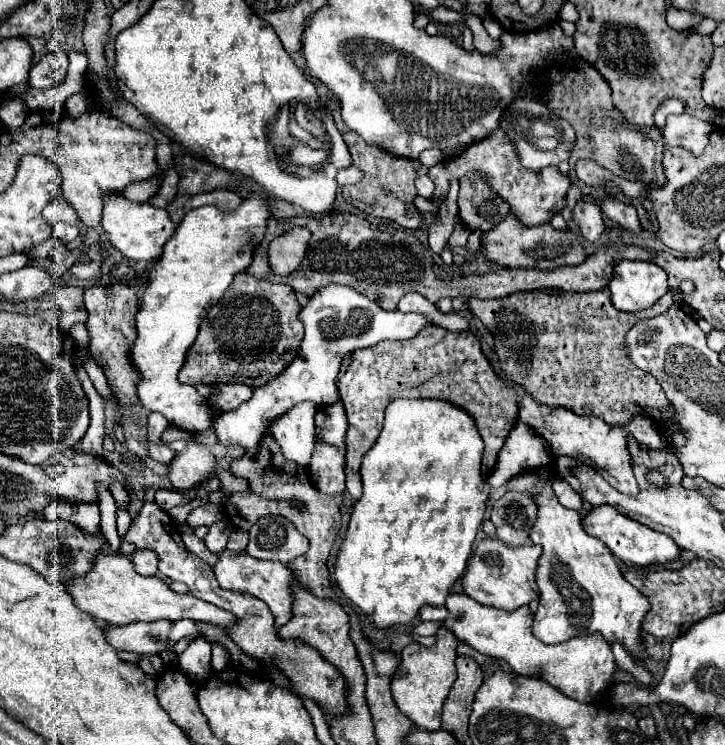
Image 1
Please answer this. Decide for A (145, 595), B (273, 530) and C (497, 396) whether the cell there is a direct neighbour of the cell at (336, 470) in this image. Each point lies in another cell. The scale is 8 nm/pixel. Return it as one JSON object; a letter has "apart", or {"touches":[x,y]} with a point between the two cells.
{"A":"apart","B":"apart","C":{"touches":[344,471]}}

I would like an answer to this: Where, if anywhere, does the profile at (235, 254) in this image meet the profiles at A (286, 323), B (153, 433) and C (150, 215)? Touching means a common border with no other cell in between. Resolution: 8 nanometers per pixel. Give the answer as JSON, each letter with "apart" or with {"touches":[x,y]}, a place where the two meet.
{"A":{"touches":[198,330]},"B":{"touches":[162,415]},"C":{"touches":[163,246]}}

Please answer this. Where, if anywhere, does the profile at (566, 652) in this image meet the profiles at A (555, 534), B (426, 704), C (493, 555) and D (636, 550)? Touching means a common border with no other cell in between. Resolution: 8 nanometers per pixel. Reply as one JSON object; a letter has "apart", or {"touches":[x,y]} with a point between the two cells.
{"A":{"touches":[567,639]},"B":{"touches":[452,632]},"C":{"touches":[491,605]},"D":"apart"}

